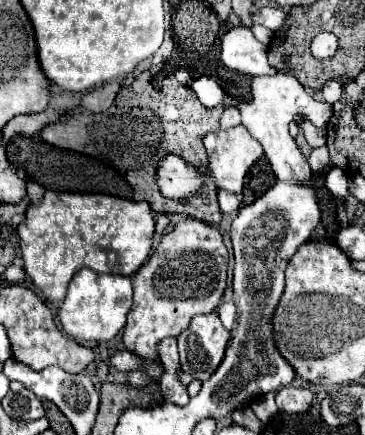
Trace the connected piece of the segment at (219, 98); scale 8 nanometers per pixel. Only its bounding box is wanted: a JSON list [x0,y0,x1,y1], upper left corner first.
[190,77,224,109]

